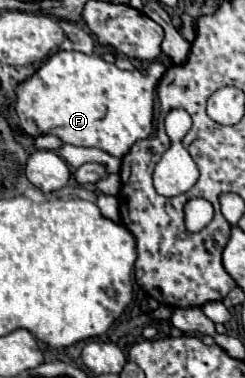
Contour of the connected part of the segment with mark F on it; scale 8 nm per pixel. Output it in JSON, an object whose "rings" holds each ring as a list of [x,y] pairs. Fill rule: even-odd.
{"rings":[[[58,51],[28,81],[16,89],[16,111],[26,135],[56,135],[64,143],[78,147],[96,147],[112,157],[122,159],[136,141],[150,137],[154,119],[154,95],[166,67],[154,61],[146,69],[122,71],[114,63],[106,63],[100,55],[84,55],[78,51]]]}

